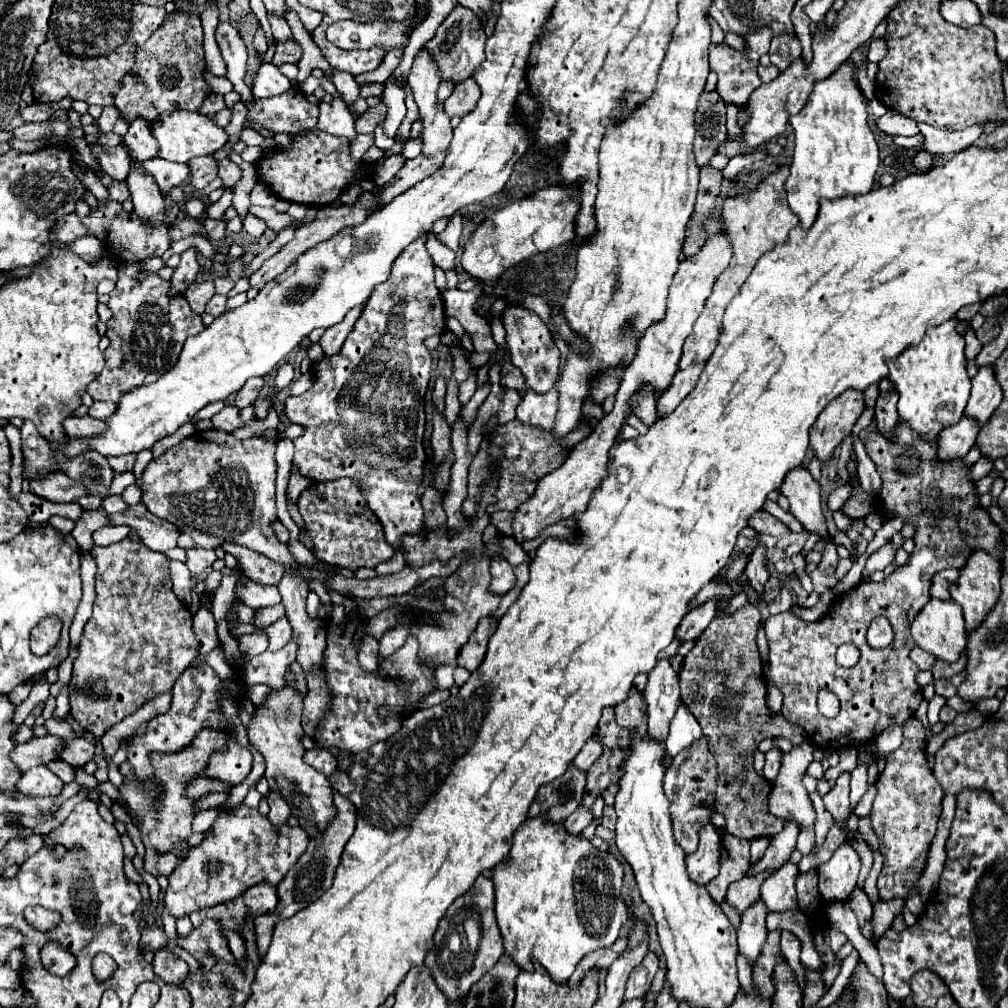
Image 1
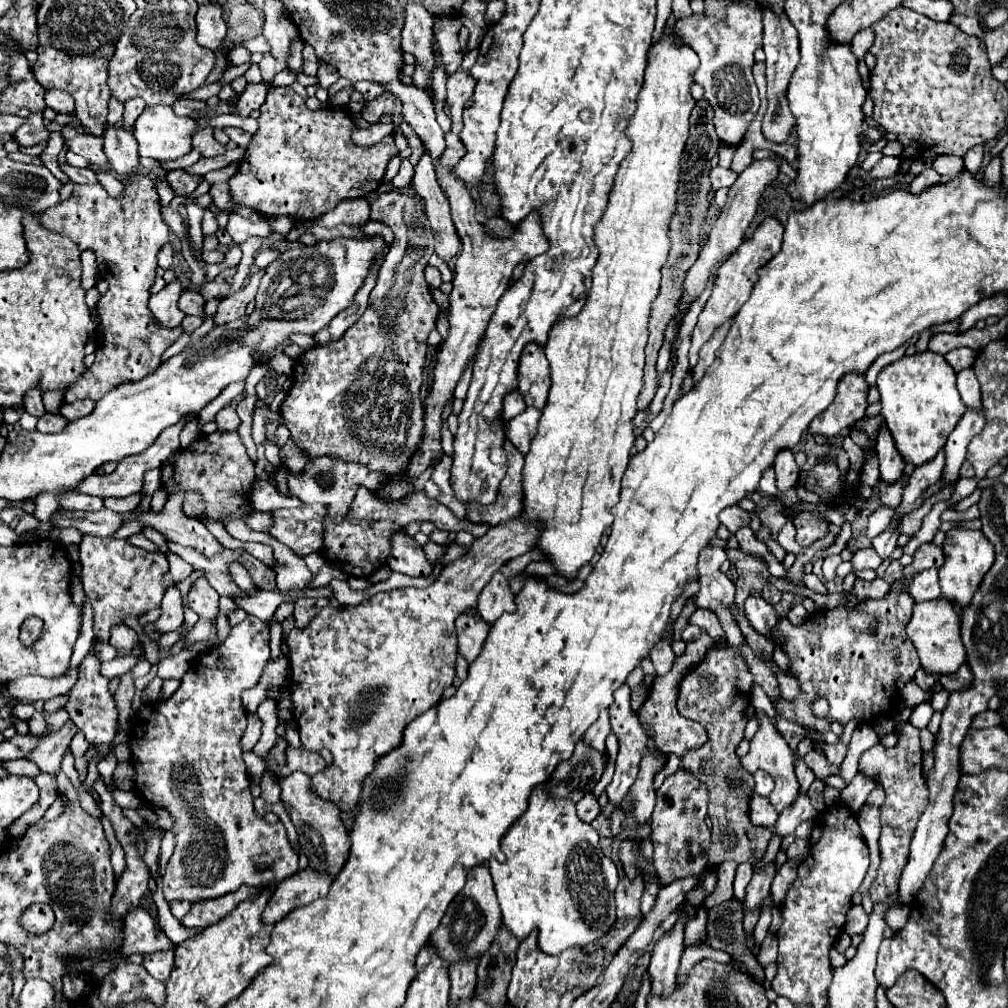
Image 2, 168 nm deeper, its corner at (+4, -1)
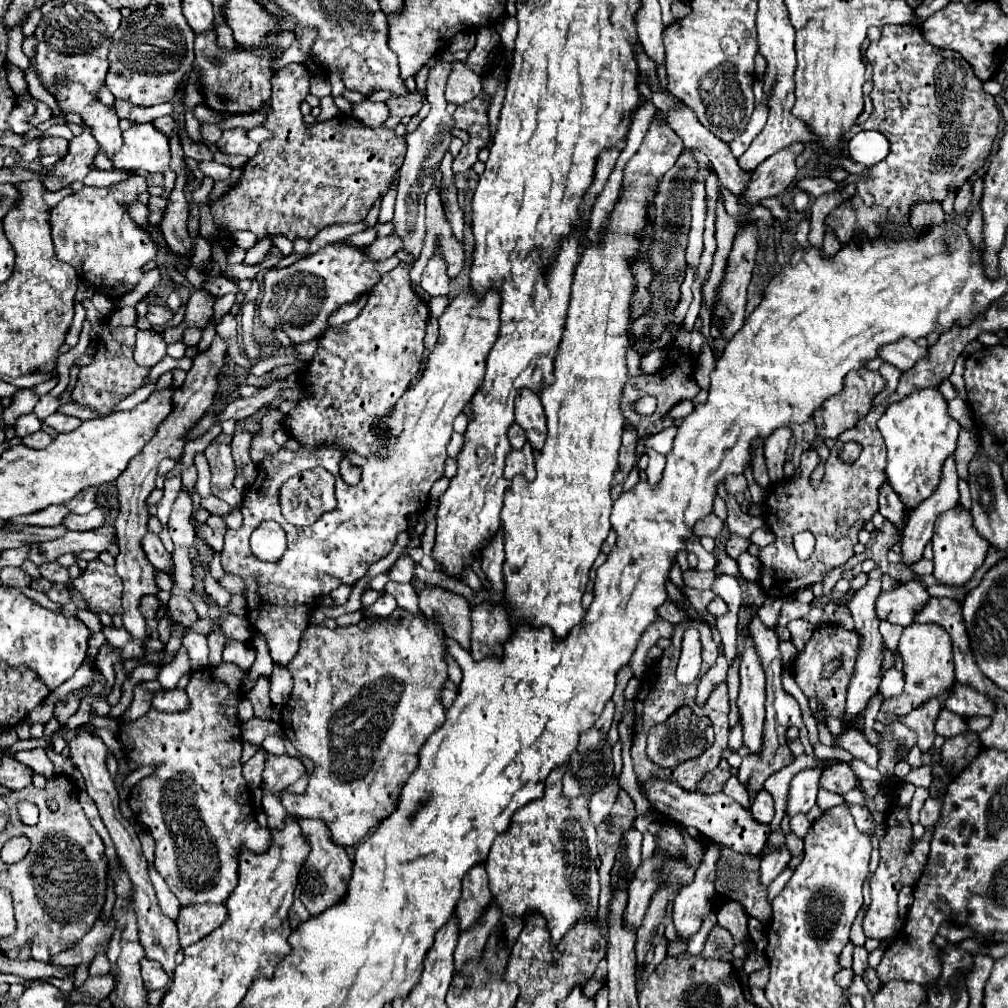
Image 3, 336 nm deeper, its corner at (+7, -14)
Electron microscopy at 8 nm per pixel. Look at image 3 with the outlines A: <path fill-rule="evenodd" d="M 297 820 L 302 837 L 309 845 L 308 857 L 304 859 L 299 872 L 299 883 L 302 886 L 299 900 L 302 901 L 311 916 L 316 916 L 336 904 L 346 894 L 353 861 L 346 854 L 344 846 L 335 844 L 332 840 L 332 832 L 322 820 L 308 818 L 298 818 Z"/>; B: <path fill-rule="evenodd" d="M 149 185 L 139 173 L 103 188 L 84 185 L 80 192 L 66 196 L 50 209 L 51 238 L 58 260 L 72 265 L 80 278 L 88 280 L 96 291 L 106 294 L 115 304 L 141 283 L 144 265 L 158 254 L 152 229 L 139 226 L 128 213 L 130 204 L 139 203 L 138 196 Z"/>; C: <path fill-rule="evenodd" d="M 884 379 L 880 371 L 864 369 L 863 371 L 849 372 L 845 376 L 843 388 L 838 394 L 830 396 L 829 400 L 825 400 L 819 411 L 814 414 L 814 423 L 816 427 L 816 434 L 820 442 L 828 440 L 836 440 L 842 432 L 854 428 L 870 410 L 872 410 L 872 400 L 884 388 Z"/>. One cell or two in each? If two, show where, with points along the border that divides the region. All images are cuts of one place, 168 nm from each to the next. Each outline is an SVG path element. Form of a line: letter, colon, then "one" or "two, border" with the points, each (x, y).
A: one
B: one
C: one

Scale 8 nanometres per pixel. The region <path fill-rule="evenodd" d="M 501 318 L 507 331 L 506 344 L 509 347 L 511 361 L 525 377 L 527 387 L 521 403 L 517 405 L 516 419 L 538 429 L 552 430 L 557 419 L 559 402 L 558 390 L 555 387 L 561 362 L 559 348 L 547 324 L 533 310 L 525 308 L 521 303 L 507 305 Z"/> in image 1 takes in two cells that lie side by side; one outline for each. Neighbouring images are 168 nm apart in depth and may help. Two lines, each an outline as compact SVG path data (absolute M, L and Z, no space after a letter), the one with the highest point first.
M521 303L507 305L501 318L507 331L506 344L511 361L525 377L526 387L539 394L552 390L559 375L561 354L547 324L533 310L525 308Z
M556 387L544 394L534 393L534 390L527 388L521 403L517 405L516 419L538 429L552 430L557 419L558 402Z

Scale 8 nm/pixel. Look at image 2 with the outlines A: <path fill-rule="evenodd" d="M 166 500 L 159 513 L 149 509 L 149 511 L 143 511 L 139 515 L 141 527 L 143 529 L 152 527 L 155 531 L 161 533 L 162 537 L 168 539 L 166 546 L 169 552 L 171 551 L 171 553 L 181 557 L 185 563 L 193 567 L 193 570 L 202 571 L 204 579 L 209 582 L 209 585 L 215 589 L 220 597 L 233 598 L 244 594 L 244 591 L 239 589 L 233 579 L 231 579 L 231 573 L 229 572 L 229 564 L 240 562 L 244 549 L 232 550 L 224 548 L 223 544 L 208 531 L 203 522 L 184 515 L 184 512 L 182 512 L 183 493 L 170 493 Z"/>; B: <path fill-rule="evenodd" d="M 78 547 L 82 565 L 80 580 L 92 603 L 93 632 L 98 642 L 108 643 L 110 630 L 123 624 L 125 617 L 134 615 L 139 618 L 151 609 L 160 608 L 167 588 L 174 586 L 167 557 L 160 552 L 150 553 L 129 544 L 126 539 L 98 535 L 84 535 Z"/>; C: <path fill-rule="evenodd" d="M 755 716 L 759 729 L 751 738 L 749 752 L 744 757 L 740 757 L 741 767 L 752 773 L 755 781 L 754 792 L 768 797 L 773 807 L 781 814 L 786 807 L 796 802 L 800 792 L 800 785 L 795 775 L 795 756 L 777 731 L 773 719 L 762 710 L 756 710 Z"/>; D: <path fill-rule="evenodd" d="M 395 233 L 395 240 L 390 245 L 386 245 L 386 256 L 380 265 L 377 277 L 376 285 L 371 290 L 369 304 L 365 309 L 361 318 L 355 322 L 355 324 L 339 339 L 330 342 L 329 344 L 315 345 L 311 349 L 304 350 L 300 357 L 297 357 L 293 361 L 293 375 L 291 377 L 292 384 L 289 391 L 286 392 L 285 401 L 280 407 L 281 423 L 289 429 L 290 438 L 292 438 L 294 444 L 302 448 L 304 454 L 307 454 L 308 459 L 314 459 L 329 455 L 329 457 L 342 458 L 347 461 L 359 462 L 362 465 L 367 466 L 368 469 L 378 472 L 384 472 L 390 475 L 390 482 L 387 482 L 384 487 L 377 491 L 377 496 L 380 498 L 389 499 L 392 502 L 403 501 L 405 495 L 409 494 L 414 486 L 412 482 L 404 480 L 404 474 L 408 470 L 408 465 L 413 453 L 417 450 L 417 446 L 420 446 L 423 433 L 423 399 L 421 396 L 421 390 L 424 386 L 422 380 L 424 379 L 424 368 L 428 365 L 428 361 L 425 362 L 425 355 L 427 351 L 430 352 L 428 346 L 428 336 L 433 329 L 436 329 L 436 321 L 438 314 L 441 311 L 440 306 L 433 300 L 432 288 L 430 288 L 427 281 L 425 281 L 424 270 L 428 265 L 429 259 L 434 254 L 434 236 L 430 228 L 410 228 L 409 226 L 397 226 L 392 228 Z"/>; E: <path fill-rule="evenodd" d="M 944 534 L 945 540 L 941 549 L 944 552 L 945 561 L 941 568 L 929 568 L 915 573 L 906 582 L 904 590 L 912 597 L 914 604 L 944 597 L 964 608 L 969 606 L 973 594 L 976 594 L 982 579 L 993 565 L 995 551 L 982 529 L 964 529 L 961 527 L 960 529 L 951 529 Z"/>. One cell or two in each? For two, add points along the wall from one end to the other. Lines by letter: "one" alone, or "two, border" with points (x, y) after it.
A: two, border (168, 542), (178, 542), (206, 555), (218, 553), (224, 549)
B: one
C: two, border (752, 773), (757, 769), (763, 769), (772, 778), (774, 786), (768, 795), (769, 797)
D: one
E: two, border (938, 569), (937, 580), (941, 596)

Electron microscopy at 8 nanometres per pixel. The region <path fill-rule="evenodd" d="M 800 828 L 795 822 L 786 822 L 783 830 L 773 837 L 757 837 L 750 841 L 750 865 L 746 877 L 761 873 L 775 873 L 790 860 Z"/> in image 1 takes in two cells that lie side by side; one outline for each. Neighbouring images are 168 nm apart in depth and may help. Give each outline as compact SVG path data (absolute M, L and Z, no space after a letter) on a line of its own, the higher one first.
M786 822L783 830L772 837L771 843L762 858L749 865L746 877L761 873L775 873L783 864L790 860L793 850L796 850L796 841L800 828L795 822Z
M757 837L756 840L750 841L750 863L756 862L763 857L771 840L772 837Z

